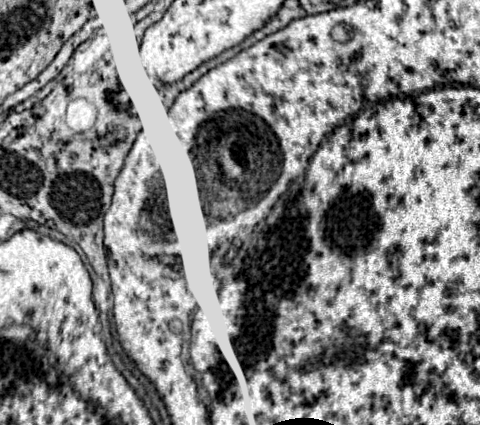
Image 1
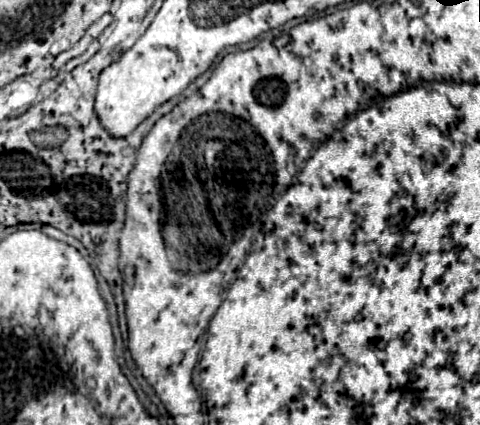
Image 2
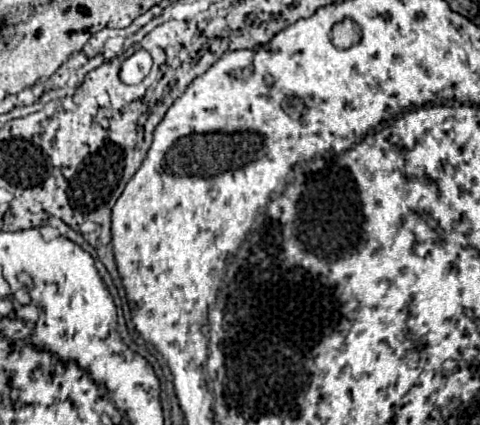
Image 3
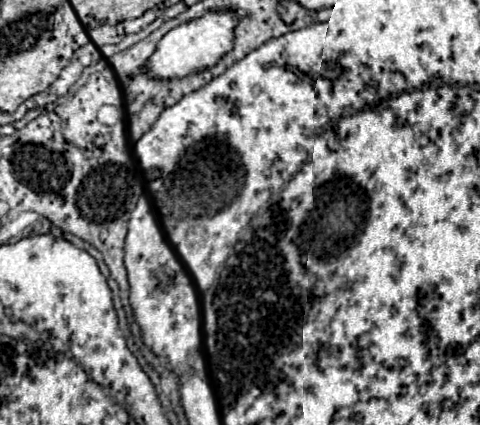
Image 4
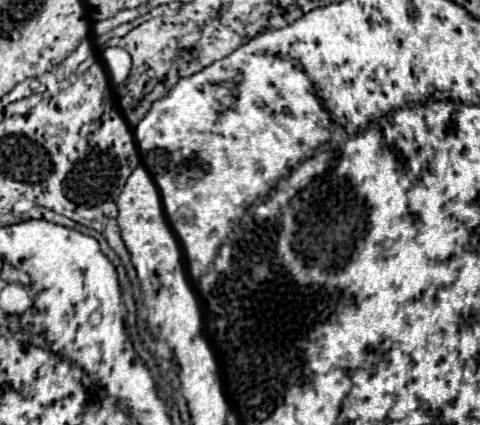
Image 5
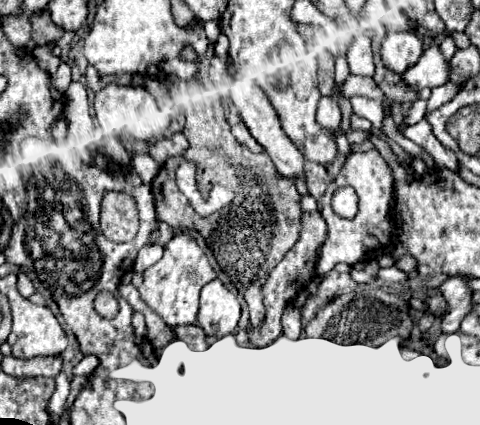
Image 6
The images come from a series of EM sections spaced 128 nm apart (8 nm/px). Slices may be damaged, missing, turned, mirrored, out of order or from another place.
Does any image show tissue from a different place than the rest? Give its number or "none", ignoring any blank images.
6

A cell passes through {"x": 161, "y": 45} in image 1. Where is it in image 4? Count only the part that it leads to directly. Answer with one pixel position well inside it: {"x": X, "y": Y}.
{"x": 196, "y": 45}

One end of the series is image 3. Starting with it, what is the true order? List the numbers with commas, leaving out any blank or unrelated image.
3, 5, 4, 1, 2

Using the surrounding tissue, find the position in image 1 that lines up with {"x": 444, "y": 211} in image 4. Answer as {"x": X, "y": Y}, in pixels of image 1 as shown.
{"x": 454, "y": 214}

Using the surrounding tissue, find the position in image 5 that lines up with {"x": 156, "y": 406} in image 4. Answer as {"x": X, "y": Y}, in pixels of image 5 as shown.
{"x": 154, "y": 408}

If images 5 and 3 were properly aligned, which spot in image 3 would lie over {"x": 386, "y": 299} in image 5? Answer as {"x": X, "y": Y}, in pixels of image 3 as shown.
{"x": 395, "y": 299}

